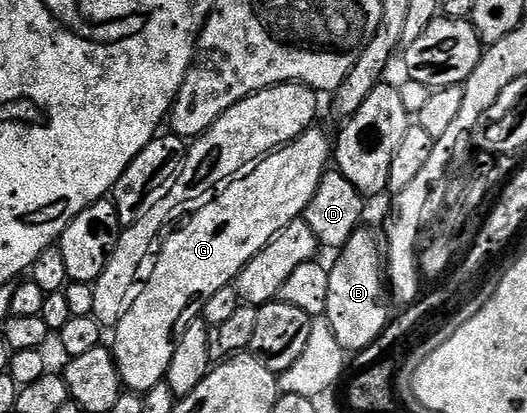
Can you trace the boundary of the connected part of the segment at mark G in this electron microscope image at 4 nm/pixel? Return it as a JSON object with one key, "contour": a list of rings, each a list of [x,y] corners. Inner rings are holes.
{"contour":[[[319,128],[307,130],[297,136],[296,141],[261,158],[243,176],[231,179],[223,188],[217,189],[207,201],[200,204],[205,206],[195,207],[197,210],[189,216],[188,222],[182,223],[173,234],[163,235],[158,246],[160,262],[152,266],[152,286],[146,287],[144,294],[137,298],[135,295],[129,301],[122,320],[114,328],[116,343],[111,343],[110,346],[112,353],[116,355],[120,381],[129,391],[147,392],[167,379],[170,360],[176,347],[178,327],[185,321],[184,313],[188,310],[189,319],[201,317],[204,302],[210,300],[210,296],[214,296],[218,288],[233,285],[242,268],[250,264],[250,260],[258,256],[258,252],[262,252],[266,244],[270,244],[272,237],[282,232],[282,228],[289,226],[295,218],[303,215],[314,192],[318,192],[318,184],[325,170],[329,169],[333,154],[334,142],[331,137],[328,139]]]}

